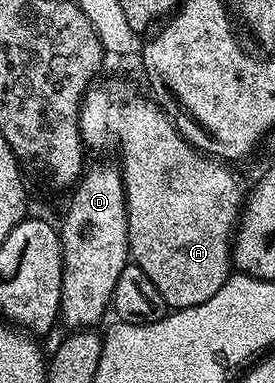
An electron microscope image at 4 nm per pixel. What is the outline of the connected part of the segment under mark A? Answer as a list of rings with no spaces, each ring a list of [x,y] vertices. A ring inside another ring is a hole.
[[[102,82],[92,85],[83,97],[79,127],[84,147],[99,150],[110,144],[111,134],[115,134],[119,141],[119,154],[123,157],[123,187],[127,193],[130,261],[153,280],[168,309],[184,310],[205,304],[209,296],[221,292],[233,273],[233,231],[243,213],[245,186],[243,190],[242,180],[227,167],[230,165],[226,161],[204,156],[189,145],[158,101],[134,94],[123,82]]]

